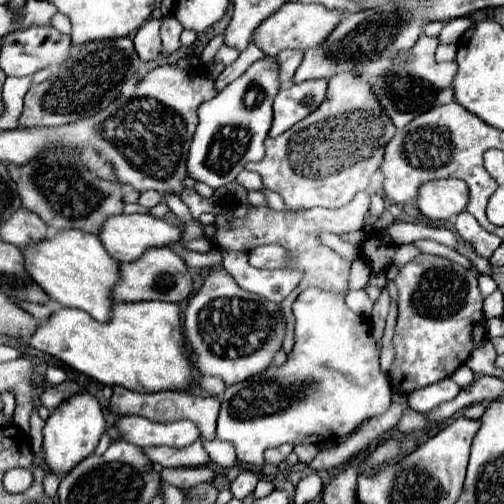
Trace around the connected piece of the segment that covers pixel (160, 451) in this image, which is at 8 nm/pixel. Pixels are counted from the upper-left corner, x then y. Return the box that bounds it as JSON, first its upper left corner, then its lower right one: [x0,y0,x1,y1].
[145,440,211,466]

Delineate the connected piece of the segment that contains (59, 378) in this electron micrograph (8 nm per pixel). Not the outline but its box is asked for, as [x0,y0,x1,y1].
[45,366,65,384]

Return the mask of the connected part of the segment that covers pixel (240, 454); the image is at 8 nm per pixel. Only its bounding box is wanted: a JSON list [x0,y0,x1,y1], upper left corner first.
[217,288,391,466]

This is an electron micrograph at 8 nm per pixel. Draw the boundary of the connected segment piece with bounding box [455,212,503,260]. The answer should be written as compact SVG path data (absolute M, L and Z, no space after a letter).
M463 212L457 216L455 220L455 230L461 236L461 240L469 242L473 246L473 250L481 256L481 258L491 258L493 250L499 248L499 244L503 242L501 238L489 234L469 212Z

